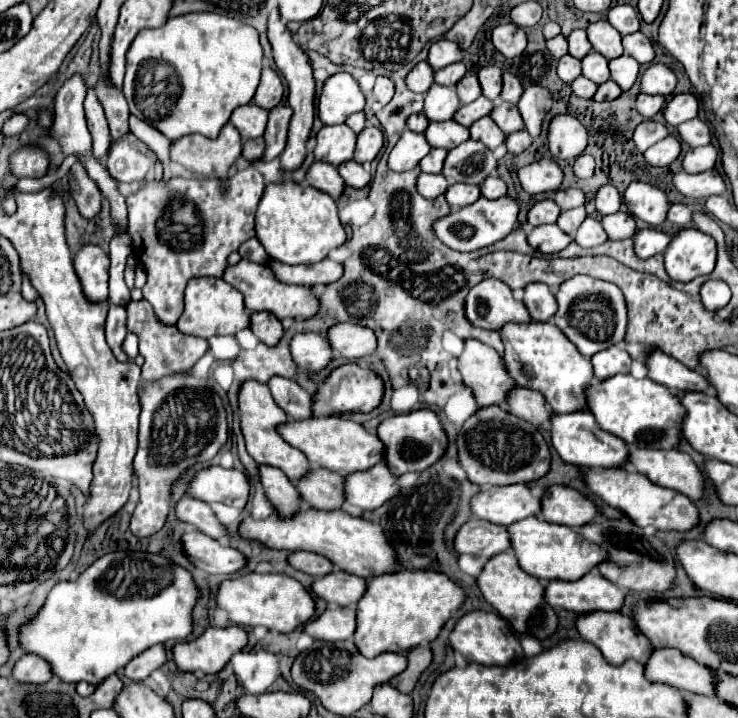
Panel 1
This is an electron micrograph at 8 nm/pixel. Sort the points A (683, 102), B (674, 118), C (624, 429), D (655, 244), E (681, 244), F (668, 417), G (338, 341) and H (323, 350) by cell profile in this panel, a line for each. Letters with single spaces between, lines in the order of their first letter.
A B
C F
D
E
G
H

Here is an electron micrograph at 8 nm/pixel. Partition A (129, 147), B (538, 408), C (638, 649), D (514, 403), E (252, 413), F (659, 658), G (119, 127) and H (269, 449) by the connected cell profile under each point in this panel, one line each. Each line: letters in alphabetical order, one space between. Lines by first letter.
A
B D
C
E H
F
G

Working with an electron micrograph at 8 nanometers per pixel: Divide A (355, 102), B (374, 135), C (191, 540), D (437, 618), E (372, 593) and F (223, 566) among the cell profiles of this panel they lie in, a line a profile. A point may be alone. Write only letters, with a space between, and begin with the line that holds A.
A
B
C F
D E

